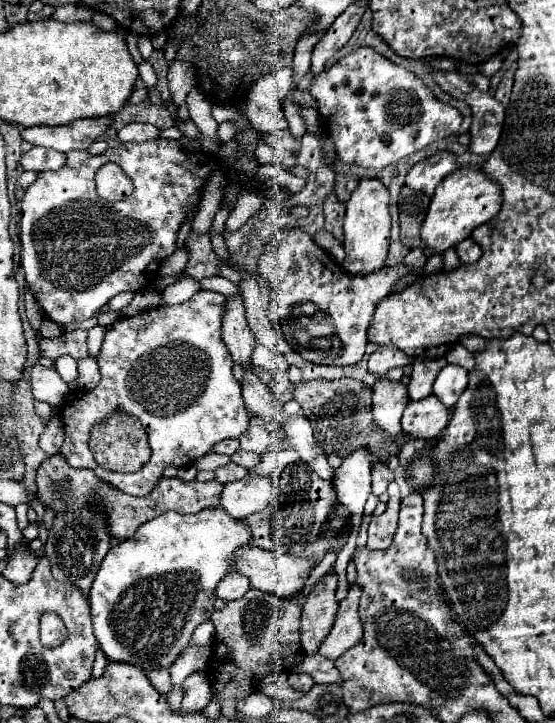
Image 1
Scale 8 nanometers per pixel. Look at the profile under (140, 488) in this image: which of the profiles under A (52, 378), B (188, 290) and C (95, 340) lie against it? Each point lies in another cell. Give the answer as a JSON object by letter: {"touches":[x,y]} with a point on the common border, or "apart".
{"A":{"touches":[67,397]},"B":{"touches":[182,302]},"C":{"touches":[102,342]}}

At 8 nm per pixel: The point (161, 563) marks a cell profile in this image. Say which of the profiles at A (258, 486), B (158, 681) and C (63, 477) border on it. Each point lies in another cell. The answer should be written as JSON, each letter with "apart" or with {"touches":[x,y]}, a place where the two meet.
{"A":{"touches":[230,514]},"B":{"touches":[157,667]},"C":{"touches":[166,512]}}

